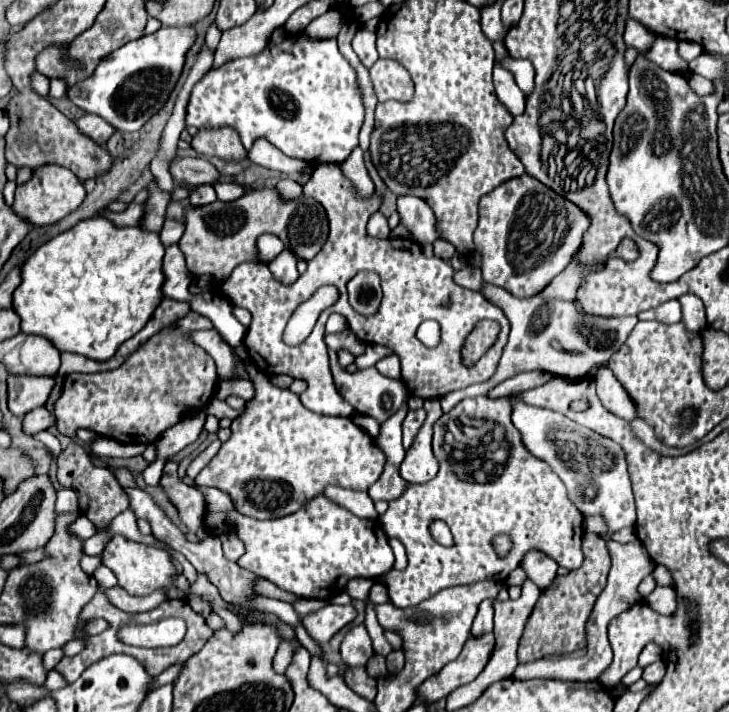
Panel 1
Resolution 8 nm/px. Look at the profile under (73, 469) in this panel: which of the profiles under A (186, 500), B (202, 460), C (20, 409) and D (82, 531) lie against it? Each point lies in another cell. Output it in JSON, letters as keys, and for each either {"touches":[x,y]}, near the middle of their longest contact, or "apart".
{"A":"apart","B":"apart","C":"apart","D":{"touches":[89,520]}}

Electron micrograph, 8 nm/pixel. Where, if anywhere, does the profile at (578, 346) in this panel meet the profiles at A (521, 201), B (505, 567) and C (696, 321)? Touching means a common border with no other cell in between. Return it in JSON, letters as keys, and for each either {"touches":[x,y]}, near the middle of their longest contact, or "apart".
{"A":{"touches":[536,292]},"B":{"touches":[463,399]},"C":{"touches":[681,310]}}

